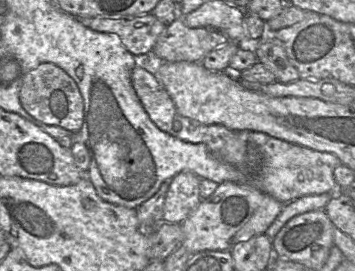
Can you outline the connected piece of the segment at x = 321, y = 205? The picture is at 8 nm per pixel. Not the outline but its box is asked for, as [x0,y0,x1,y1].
[264,193,336,240]

